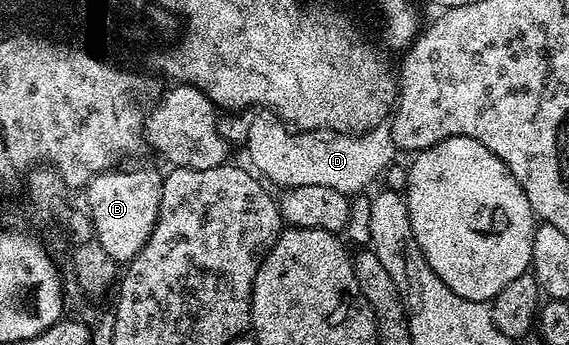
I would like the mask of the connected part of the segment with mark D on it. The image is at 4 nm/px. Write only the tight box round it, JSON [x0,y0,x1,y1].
[245,110,397,194]

